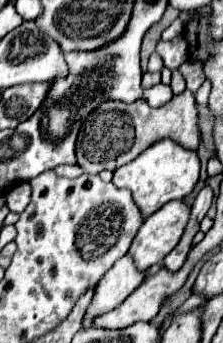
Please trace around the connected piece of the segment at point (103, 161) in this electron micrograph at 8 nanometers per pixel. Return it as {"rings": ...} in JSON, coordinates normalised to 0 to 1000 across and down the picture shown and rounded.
{"rings":[[[830,262],[749,303],[713,315],[677,315],[650,292],[614,292],[596,303],[561,297],[462,297],[417,321],[417,332],[372,356],[372,373],[345,402],[345,478],[408,507],[444,507],[453,496],[525,496],[587,466],[605,466],[632,443],[650,443],[695,414],[758,402],[821,431],[883,443],[901,414],[892,385],[892,338],[874,274]]]}

